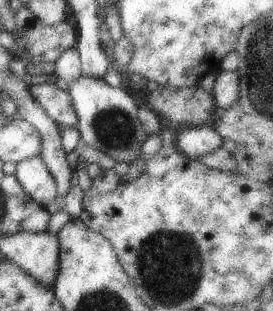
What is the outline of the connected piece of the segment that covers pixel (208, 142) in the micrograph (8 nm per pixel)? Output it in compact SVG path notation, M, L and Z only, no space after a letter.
M188 127L176 134L178 149L190 159L199 159L204 153L223 147L223 140L211 127Z

